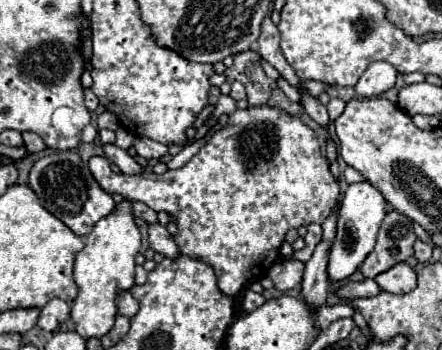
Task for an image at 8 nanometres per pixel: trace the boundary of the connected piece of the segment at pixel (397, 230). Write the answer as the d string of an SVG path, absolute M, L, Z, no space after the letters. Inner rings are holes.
M398 211L386 213L378 231L376 247L360 265L362 275L368 279L374 279L376 273L390 269L400 261L406 261L408 257L412 257L414 241L416 241L416 235L412 229L412 221Z

